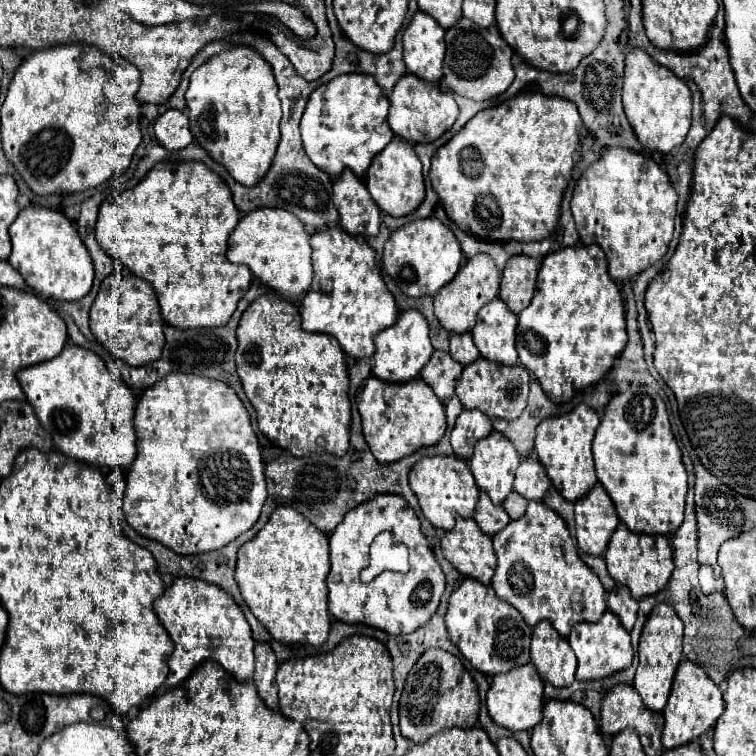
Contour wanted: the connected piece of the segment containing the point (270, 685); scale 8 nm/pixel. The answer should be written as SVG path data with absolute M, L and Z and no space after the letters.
M257 644L255 646L255 676L253 676L253 682L259 690L259 696L263 698L263 702L271 710L277 710L277 704L279 704L275 672L277 672L275 652L271 650L269 644Z

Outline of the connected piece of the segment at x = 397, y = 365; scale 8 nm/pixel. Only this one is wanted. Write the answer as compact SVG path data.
M405 310L391 328L385 328L375 336L373 376L393 384L409 382L413 378L419 378L419 372L427 364L431 354L433 354L433 346L429 340L427 320L417 310Z

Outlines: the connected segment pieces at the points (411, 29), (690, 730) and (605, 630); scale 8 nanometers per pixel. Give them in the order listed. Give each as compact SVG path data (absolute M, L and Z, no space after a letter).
M417 12L403 34L403 60L411 74L427 82L439 82L443 76L443 58L445 58L445 30L425 12Z
M681 660L679 668L675 672L669 702L663 710L663 718L665 718L665 728L661 734L663 748L669 750L669 748L677 748L681 744L697 740L701 734L705 734L707 730L711 730L715 726L715 722L723 714L723 710L725 710L725 700L723 700L719 686L705 674L705 670L701 666L697 666L695 662L689 662L689 660Z
M607 610L597 622L581 622L573 626L567 640L579 662L577 680L599 680L599 678L605 678L629 668L633 662L633 646L631 646L629 632L623 628L617 616L613 616L611 610Z

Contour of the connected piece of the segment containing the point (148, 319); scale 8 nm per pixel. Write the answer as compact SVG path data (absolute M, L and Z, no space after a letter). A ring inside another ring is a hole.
M111 274L103 280L97 300L91 306L89 326L99 343L103 344L112 356L121 358L129 366L145 366L161 358L165 336L157 294L153 292L149 282L139 280L137 276Z

